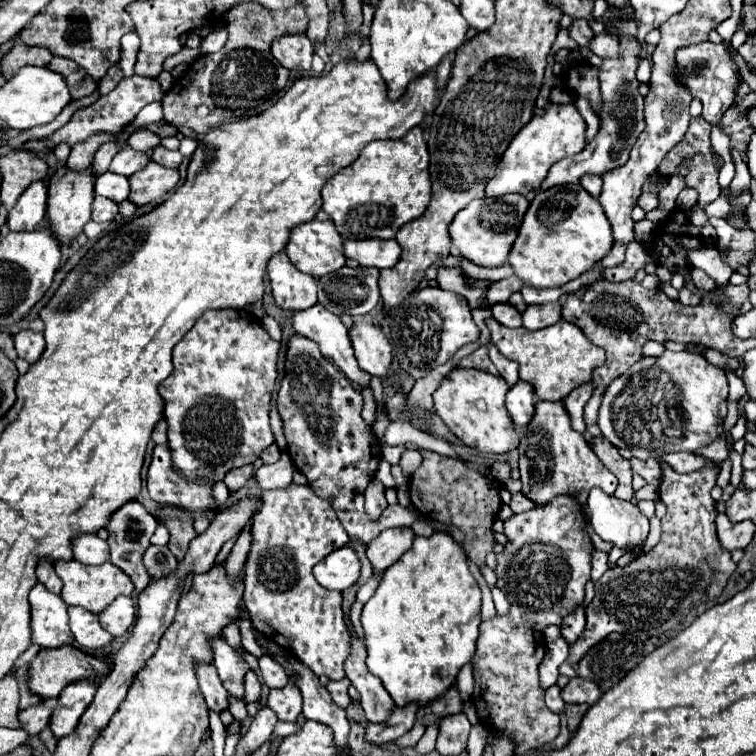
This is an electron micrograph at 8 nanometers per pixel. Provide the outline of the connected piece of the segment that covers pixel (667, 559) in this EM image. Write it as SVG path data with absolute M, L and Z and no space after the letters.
M661 463L663 479L659 485L659 497L667 505L667 513L661 519L661 541L645 555L639 555L635 561L631 561L625 567L615 567L609 569L599 581L595 581L595 597L587 605L587 627L583 635L569 645L569 657L567 663L571 667L579 665L579 659L587 655L587 651L603 641L609 633L619 631L631 631L637 629L637 639L649 639L649 637L659 637L675 627L679 627L689 613L689 609L701 601L711 601L717 599L727 585L729 575L735 571L735 563L731 561L731 553L725 551L717 539L717 529L715 529L715 517L717 517L717 507L715 501L711 499L711 489L715 487L715 479L720 471L718 464L713 467L703 467L693 473L677 473L671 469L671 465Z

